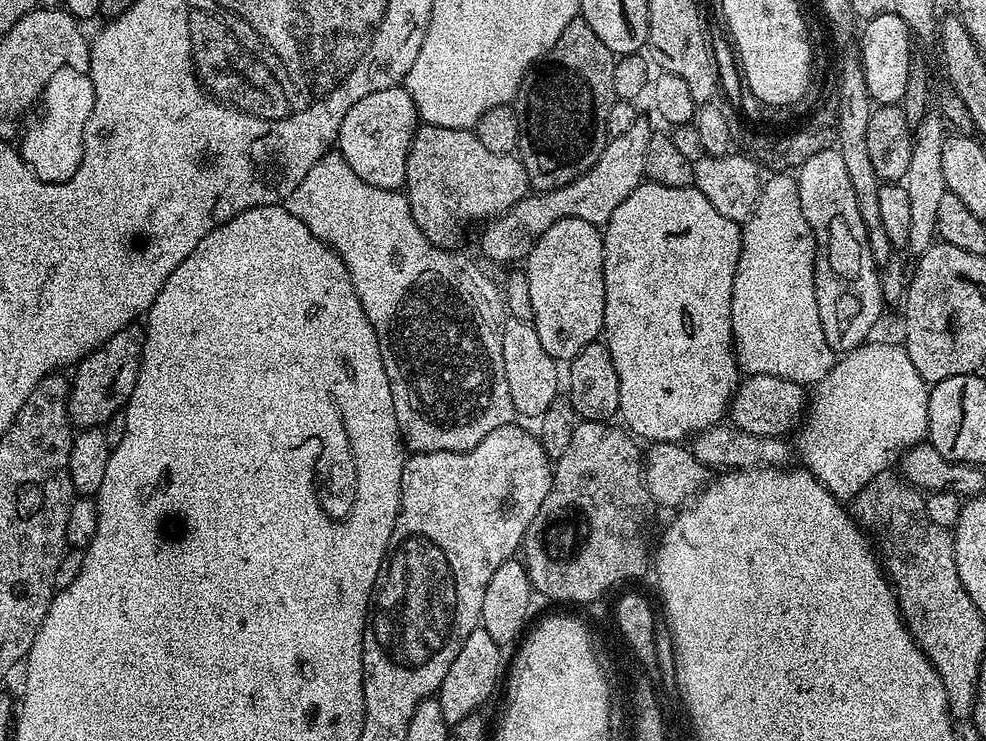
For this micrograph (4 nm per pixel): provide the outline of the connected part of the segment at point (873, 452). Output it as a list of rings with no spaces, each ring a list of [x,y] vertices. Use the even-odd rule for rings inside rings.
[[[865,342],[859,348],[855,348],[852,352],[845,352],[837,359],[836,363],[833,364],[830,371],[826,374],[826,378],[822,378],[811,389],[810,399],[806,404],[806,415],[794,432],[794,437],[796,436],[796,444],[794,440],[794,452],[795,455],[796,452],[800,455],[799,463],[812,472],[814,478],[818,478],[818,482],[822,482],[822,486],[826,486],[826,490],[830,490],[830,494],[834,494],[834,498],[841,502],[855,500],[858,493],[862,490],[862,486],[866,486],[866,482],[870,482],[870,478],[889,471],[908,449],[916,444],[925,443],[928,434],[928,393],[930,385],[922,378],[922,374],[918,374],[918,370],[914,370],[914,362],[910,362],[910,354],[899,343],[872,343]]]

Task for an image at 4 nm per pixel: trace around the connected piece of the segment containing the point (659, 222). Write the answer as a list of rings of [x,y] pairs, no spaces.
[[[642,182],[610,214],[608,223],[603,225],[604,237],[604,285],[606,286],[606,310],[604,311],[603,339],[610,350],[610,358],[614,358],[614,370],[618,370],[618,398],[620,399],[619,419],[624,419],[623,427],[633,437],[641,441],[677,442],[687,441],[695,437],[703,428],[711,424],[721,423],[729,411],[732,395],[736,393],[742,380],[739,364],[736,362],[736,350],[732,342],[732,291],[734,290],[734,274],[738,266],[738,258],[742,250],[742,228],[739,223],[723,214],[718,214],[714,206],[710,206],[706,194],[702,194],[694,186],[687,188],[671,188],[651,182]]]

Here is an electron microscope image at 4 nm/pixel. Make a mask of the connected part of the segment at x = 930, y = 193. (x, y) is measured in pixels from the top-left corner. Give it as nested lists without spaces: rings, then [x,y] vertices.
[[[936,114],[925,115],[922,122],[914,128],[910,167],[907,168],[902,181],[906,194],[910,194],[910,242],[907,247],[909,253],[925,252],[937,239],[938,206],[942,194],[949,192],[946,177],[942,174],[942,142],[945,135],[946,125]]]

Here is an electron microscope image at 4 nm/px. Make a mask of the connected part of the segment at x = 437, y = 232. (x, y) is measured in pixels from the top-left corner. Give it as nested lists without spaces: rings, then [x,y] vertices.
[[[421,123],[417,127],[410,142],[404,188],[418,230],[422,230],[424,237],[437,248],[445,250],[457,247],[456,243],[459,242],[467,224],[472,224],[475,220],[480,220],[479,222],[495,220],[530,192],[526,166],[522,166],[519,156],[515,154],[503,156],[486,150],[486,146],[482,146],[482,142],[476,137],[475,131],[426,123]]]

